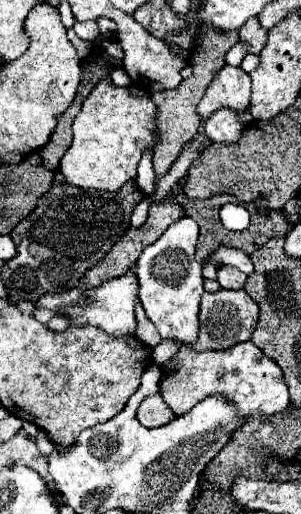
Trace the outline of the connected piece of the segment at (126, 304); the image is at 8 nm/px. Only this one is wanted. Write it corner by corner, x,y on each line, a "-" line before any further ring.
129,270
127,274
123,274
121,278
109,280
105,284
101,284
99,288
93,290
85,290
85,294
89,296
91,304
87,306
67,306
67,308
59,308
59,312
67,314
69,318
73,318
73,326
85,326
85,324
93,324
103,328
107,334
113,336
135,336
135,304
139,302
139,284
137,284
137,276
133,270

